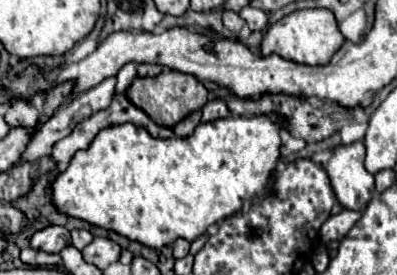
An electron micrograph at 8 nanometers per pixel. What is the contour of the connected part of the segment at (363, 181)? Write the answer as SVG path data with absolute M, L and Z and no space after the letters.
M355 141L351 145L339 145L329 159L327 175L333 191L345 209L363 211L375 193L373 175L363 167L365 145Z

